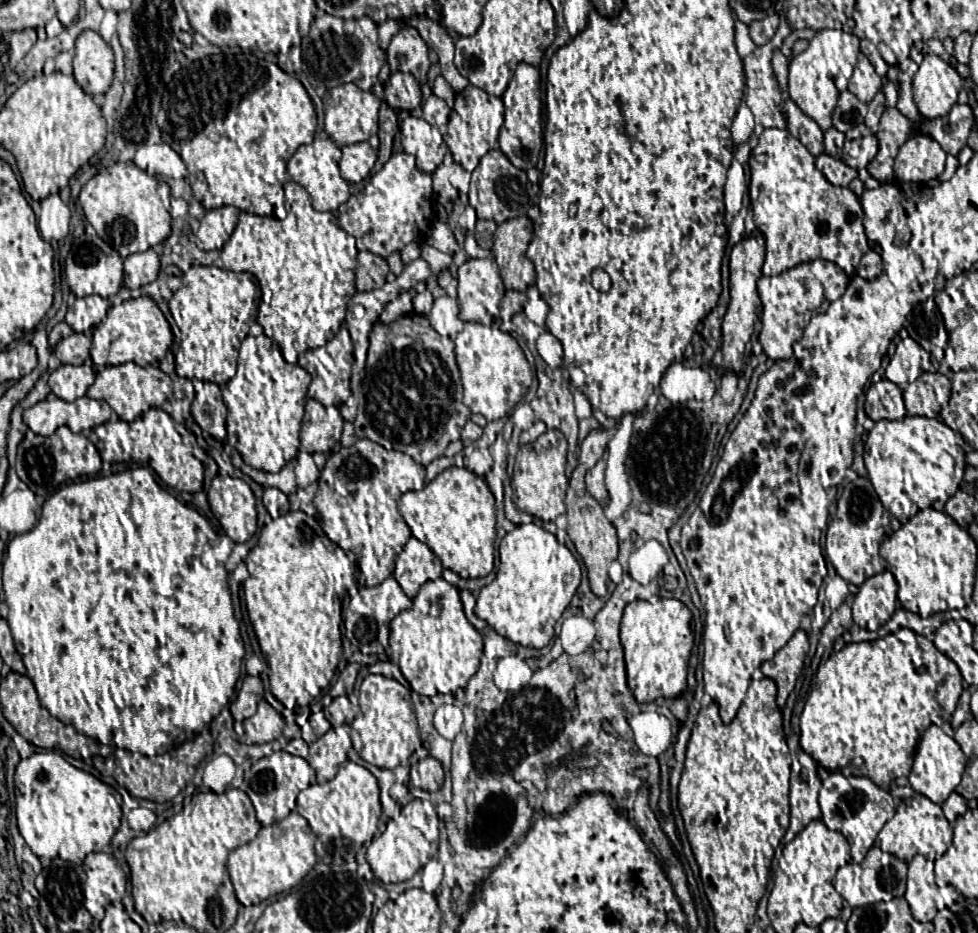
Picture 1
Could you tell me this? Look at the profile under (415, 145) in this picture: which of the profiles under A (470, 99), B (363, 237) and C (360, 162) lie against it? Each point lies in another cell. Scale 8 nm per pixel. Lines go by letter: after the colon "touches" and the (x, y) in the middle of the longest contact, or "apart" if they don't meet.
A: touches (444, 141)
B: touches (416, 163)
C: apart

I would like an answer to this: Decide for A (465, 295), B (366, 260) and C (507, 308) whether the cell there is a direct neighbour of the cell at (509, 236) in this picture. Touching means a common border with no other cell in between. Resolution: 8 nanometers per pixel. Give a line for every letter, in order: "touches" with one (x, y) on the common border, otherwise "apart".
A: touches (499, 271)
B: apart
C: touches (515, 290)

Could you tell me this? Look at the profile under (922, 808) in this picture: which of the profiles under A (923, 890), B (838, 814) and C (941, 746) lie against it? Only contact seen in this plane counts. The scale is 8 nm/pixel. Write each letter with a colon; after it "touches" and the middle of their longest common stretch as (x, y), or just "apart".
A: touches (922, 856)
B: touches (885, 822)
C: touches (928, 798)

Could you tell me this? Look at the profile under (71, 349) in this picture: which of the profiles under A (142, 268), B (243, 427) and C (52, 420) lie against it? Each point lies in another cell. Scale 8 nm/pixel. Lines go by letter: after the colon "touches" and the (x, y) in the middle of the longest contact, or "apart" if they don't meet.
A: apart
B: apart
C: apart

